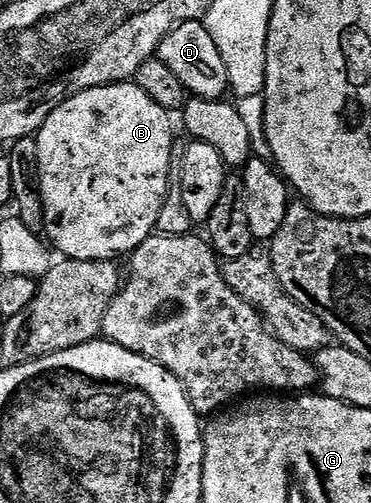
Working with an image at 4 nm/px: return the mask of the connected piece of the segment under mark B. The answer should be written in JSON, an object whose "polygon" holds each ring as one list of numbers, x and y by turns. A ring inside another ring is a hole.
{"polygon":[[133,80,128,82,112,82,110,86,96,86,90,90,79,92,71,96,55,112,47,116,35,137,39,148,39,180,41,181,41,195,45,209,44,237,51,243,54,251,61,250,64,246,73,246,71,257,75,260,88,262,104,262,116,259,116,254,128,256,136,250,143,240,147,240,156,231,159,212,163,208,163,200,167,196,167,172,171,164,171,148,175,144,173,138,173,118,169,111,164,110]]}

